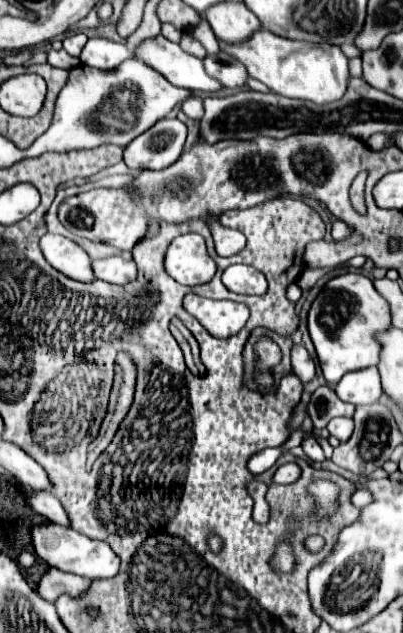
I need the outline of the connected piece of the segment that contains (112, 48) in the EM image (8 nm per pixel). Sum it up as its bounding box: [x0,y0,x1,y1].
[79,39,135,71]

